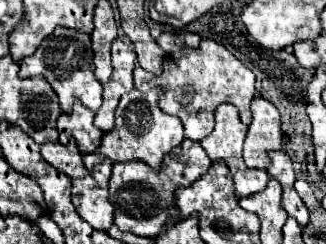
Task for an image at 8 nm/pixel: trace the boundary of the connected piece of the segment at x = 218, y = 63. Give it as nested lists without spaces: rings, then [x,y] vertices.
[[[202,39],[198,49],[182,49],[180,55],[168,55],[164,59],[162,75],[148,75],[142,67],[134,69],[134,87],[140,91],[148,91],[152,87],[164,87],[166,93],[160,97],[160,109],[168,115],[176,115],[182,119],[184,137],[192,141],[202,141],[210,135],[214,125],[214,111],[220,103],[232,103],[240,111],[242,123],[250,123],[252,111],[250,101],[256,95],[254,73],[228,51],[226,45],[214,39]]]

